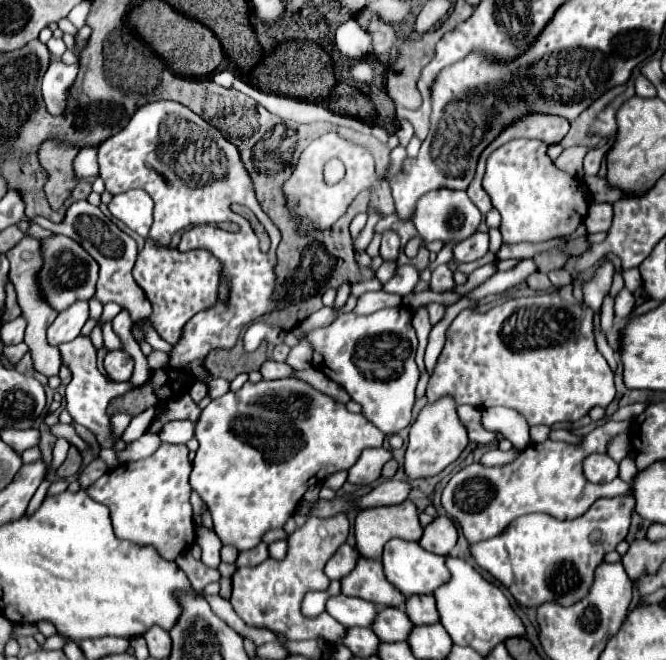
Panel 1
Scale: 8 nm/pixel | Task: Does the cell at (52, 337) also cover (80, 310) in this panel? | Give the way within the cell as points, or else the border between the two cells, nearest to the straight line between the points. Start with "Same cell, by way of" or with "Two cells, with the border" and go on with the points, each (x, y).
Same cell, by way of (55, 337)

